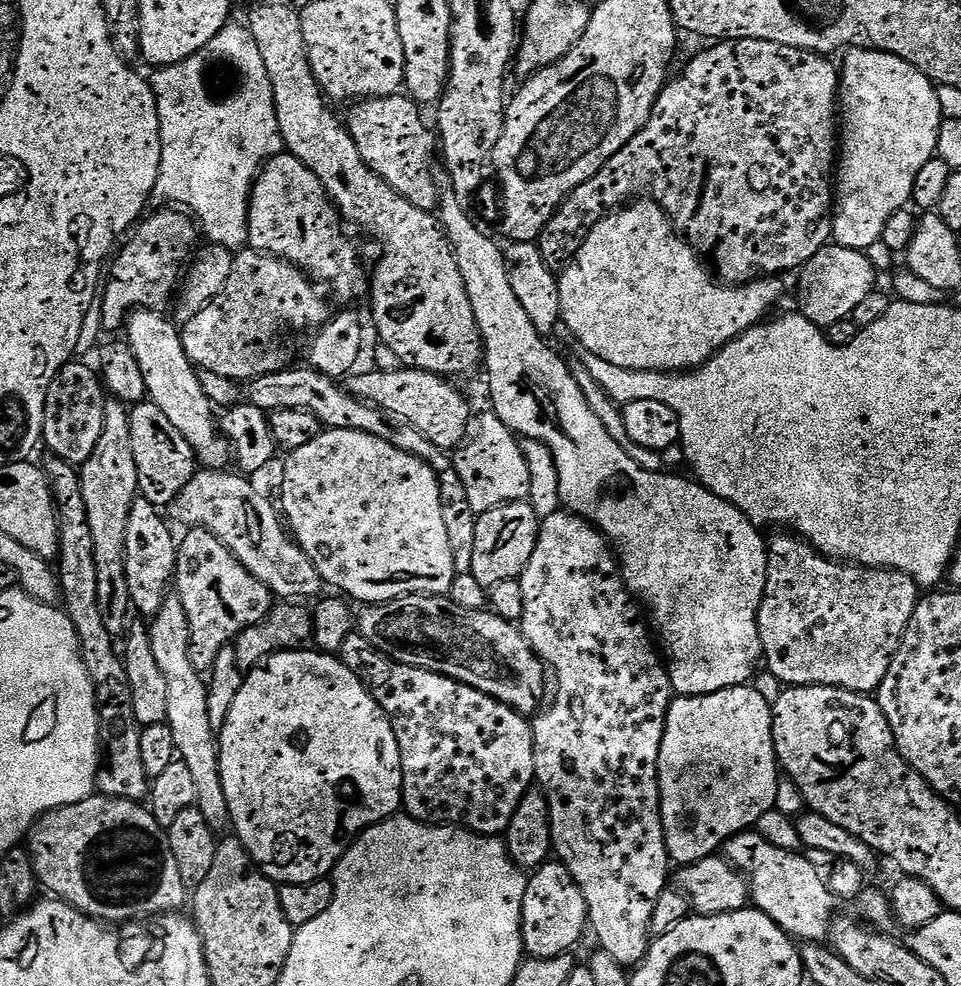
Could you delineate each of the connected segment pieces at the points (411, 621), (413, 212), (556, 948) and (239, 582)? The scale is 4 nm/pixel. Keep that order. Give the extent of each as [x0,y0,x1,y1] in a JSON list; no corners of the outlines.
[[358,594,546,718],[246,3,484,378],[520,862,588,960],[174,527,274,674]]

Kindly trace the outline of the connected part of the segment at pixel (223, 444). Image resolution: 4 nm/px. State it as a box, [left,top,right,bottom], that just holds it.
[126,311,230,470]

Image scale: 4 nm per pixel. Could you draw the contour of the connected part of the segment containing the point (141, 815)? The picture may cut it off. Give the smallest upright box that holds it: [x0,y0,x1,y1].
[26,794,186,922]

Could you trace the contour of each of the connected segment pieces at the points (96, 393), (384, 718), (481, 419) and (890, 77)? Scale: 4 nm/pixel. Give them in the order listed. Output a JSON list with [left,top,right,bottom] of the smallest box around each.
[[42,362,106,466],[218,651,404,885],[454,410,530,514],[832,48,942,250]]

